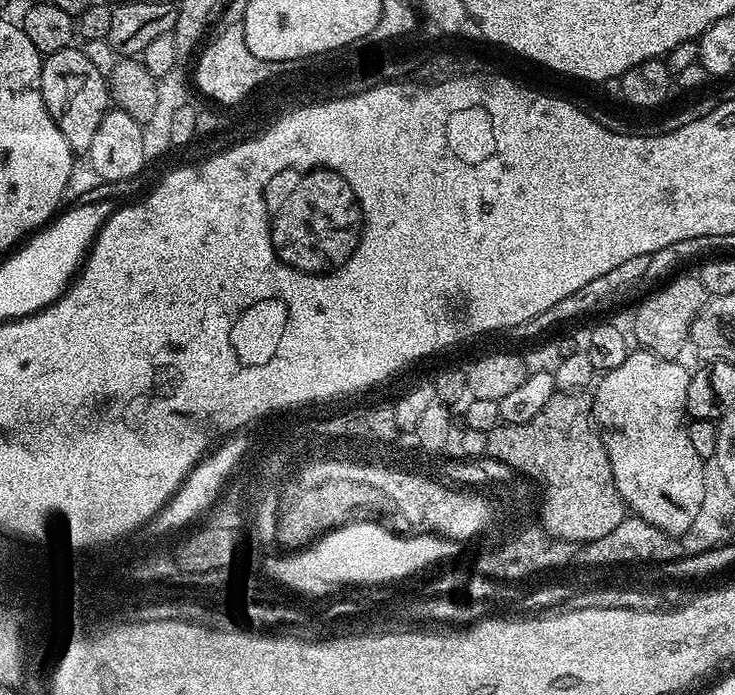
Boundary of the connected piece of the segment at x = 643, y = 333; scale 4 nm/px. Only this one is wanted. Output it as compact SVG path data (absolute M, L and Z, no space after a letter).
M684 274L673 275L667 283L660 286L665 286L665 288L657 287L649 292L634 308L635 325L632 336L635 343L637 340L640 343L637 345L643 351L652 352L654 355L661 356L667 360L675 360L678 350L682 350L683 347L688 345L692 334L694 318L702 311L706 303L706 293L699 275L680 275Z

